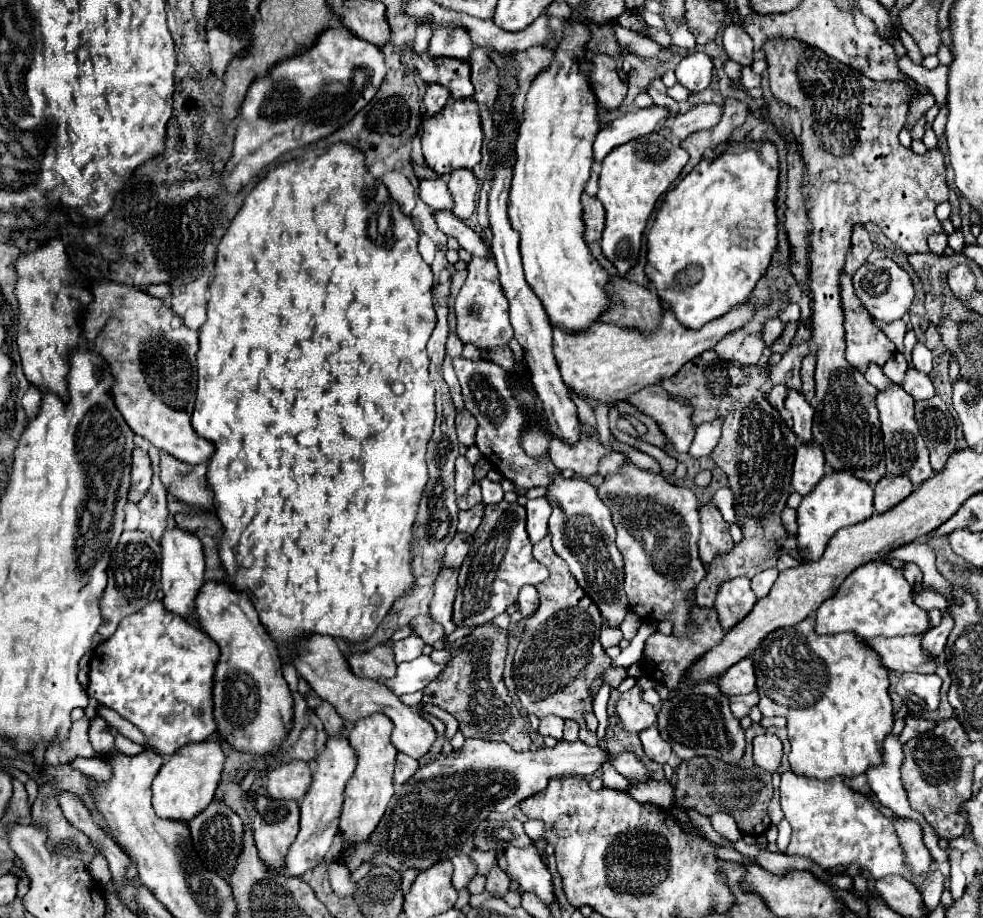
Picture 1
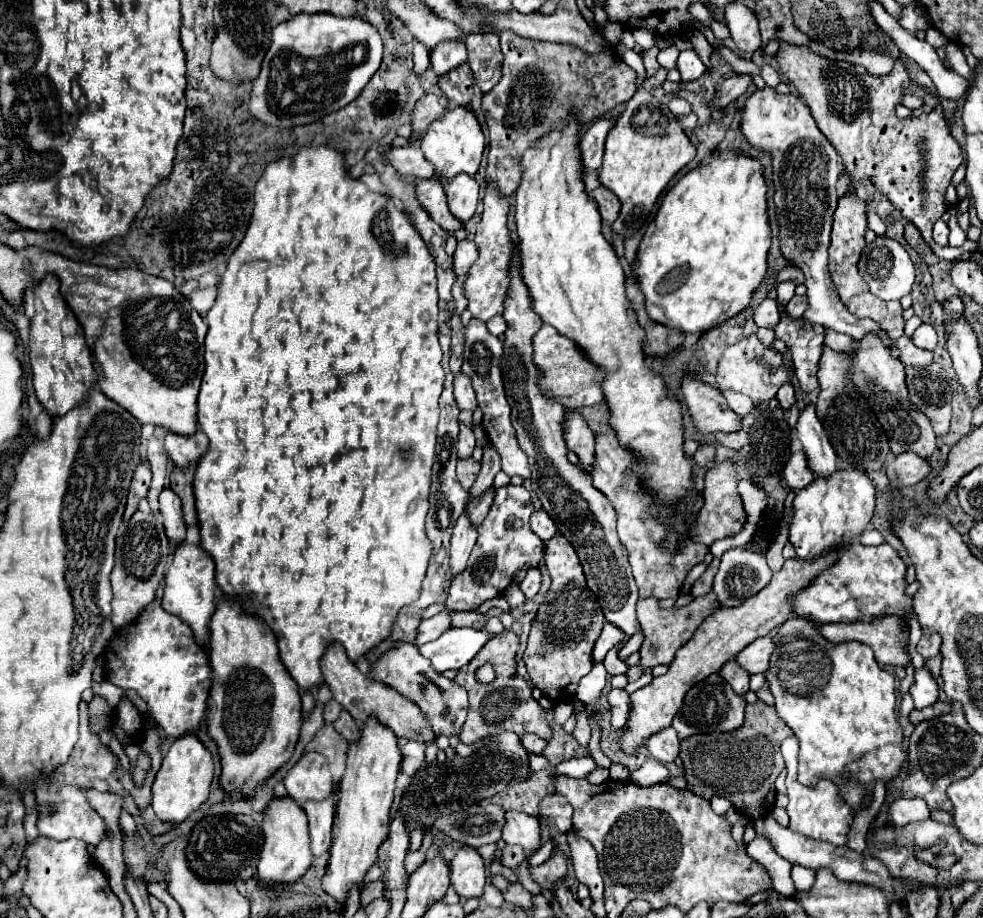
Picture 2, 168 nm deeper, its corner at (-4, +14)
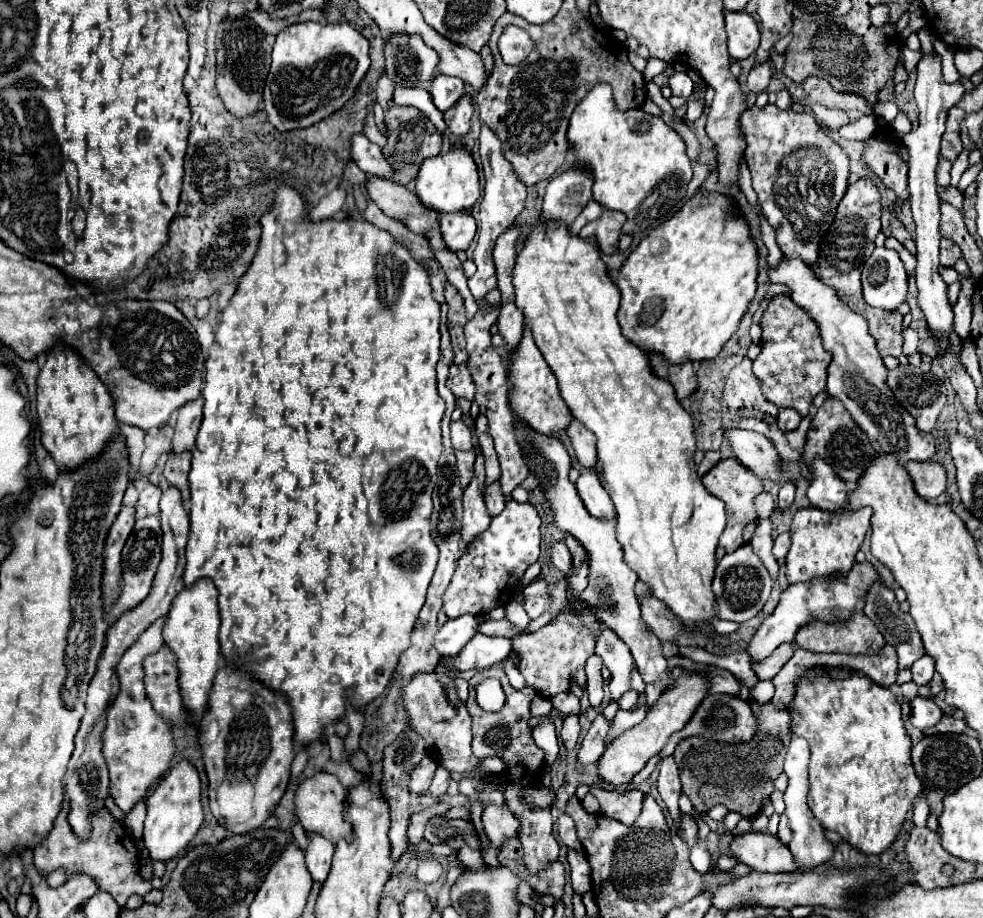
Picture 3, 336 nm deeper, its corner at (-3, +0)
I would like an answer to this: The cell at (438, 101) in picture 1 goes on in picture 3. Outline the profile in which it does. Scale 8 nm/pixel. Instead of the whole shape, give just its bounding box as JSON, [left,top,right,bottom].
[382,105,442,185]

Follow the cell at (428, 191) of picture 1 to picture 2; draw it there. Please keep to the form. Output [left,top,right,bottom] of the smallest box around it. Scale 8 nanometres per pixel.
[387,147,435,179]

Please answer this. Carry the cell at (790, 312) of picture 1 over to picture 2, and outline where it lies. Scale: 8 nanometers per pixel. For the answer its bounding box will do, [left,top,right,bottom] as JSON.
[777,281,795,305]

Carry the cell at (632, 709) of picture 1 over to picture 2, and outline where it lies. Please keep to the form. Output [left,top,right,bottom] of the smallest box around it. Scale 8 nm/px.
[609,689,631,729]

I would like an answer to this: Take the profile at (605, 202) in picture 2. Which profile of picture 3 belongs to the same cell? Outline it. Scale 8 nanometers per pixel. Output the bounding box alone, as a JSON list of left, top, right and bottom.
[580,209,626,255]

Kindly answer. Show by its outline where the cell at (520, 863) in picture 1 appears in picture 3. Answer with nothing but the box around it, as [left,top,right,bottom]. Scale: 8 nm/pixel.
[482,805,518,847]

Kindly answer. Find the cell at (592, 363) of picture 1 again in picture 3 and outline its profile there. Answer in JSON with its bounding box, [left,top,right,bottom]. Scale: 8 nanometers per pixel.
[508,329,572,435]

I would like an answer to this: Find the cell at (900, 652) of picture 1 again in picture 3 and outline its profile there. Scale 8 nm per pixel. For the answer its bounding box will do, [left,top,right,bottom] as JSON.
[794,611,886,653]

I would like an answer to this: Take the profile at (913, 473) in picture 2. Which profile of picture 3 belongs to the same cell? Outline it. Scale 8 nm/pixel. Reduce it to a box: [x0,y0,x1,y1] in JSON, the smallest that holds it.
[906,461,946,501]

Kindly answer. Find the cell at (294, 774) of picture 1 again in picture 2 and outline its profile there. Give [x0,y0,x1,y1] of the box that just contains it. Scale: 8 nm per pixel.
[283,753,333,801]

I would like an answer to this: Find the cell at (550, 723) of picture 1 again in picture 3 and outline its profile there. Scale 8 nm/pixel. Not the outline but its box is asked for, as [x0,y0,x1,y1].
[560,715,580,751]

